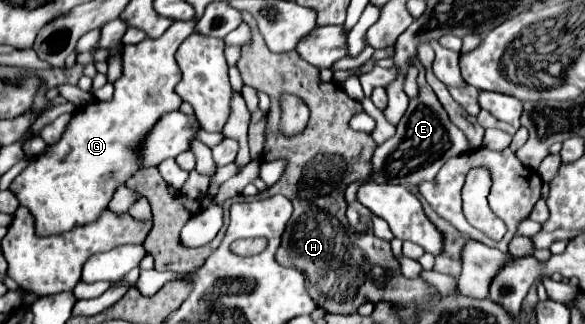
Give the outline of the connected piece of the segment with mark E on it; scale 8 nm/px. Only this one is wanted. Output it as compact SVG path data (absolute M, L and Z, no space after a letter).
M413 58L414 64L419 68L417 83L419 86L419 95L413 97L409 101L407 113L401 117L401 121L397 123L397 131L393 137L389 137L387 141L383 141L381 145L377 145L375 153L373 153L373 173L369 179L365 181L355 181L345 189L345 199L347 203L353 203L357 199L357 189L367 183L367 181L375 181L375 183L393 183L393 185L405 185L405 187L415 187L421 181L433 181L437 171L441 169L441 165L455 155L463 155L465 151L469 151L469 141L463 135L461 129L457 129L445 109L441 107L437 95L433 93L433 89L427 85L426 69L420 65L417 58Z

